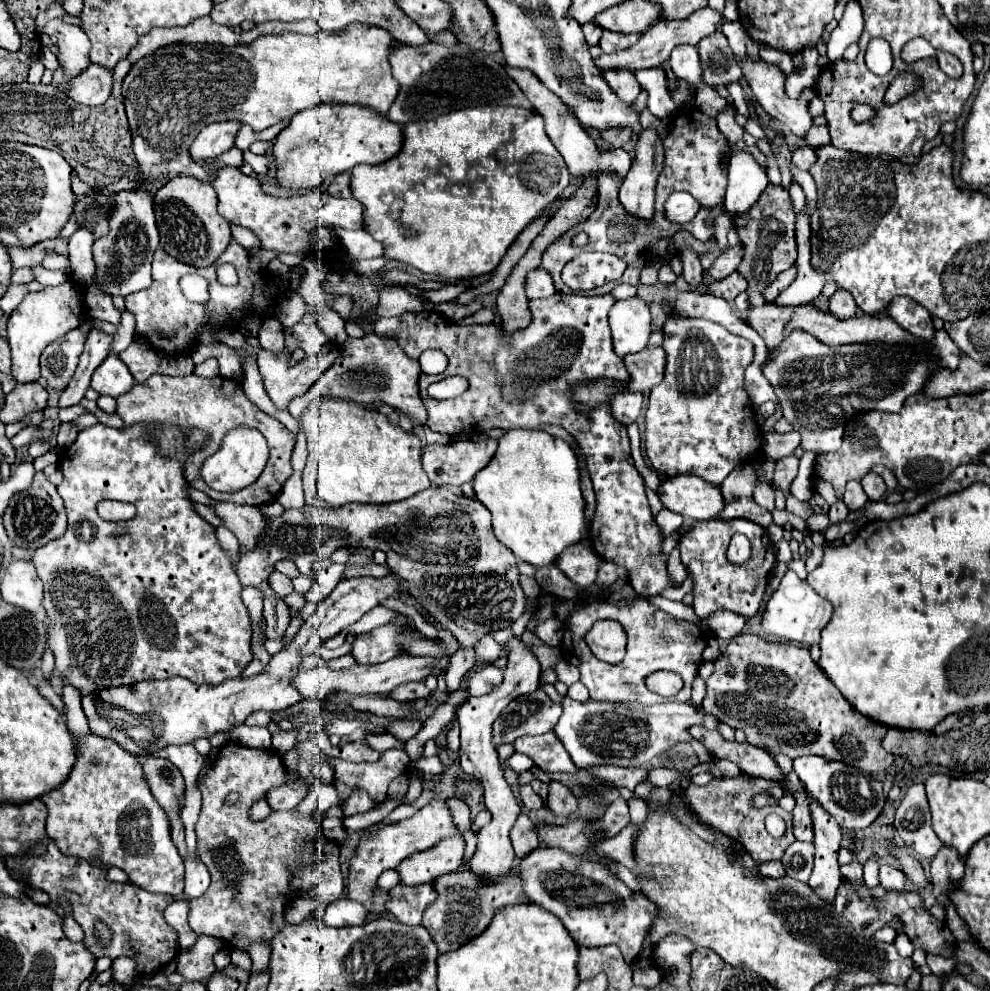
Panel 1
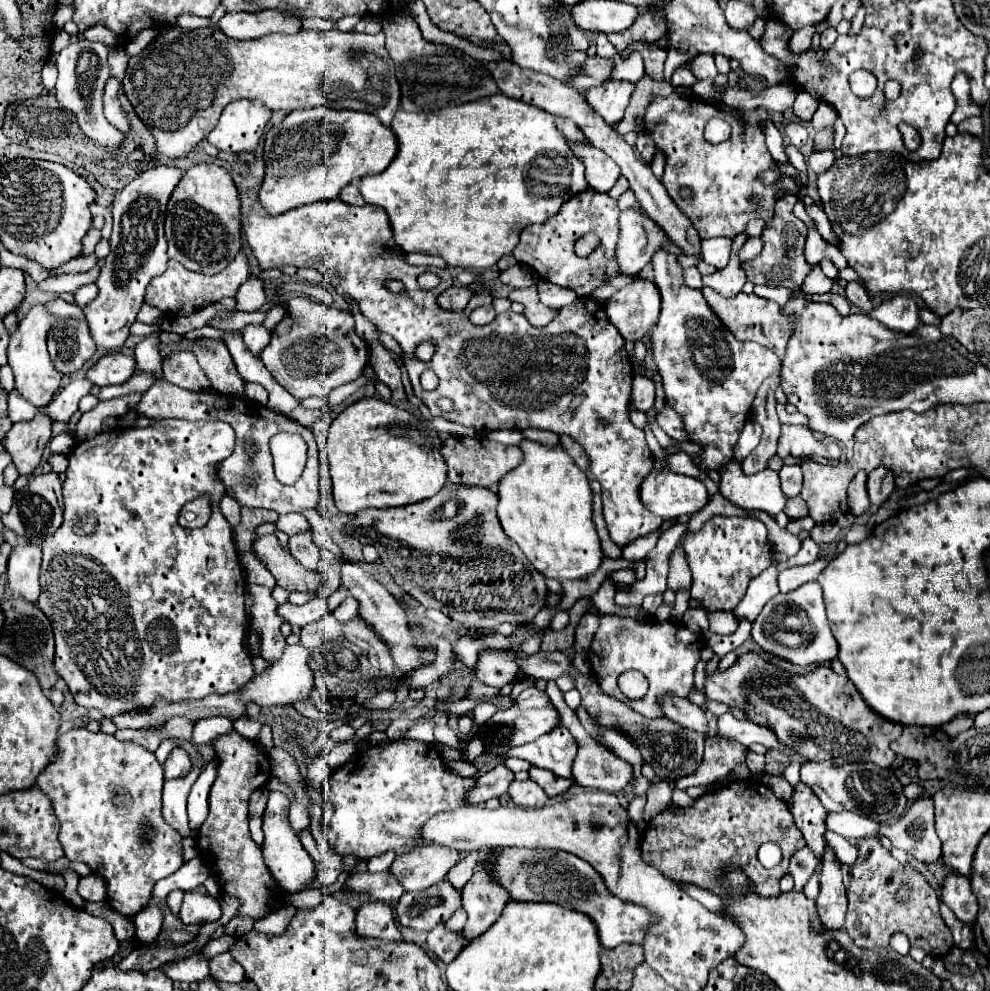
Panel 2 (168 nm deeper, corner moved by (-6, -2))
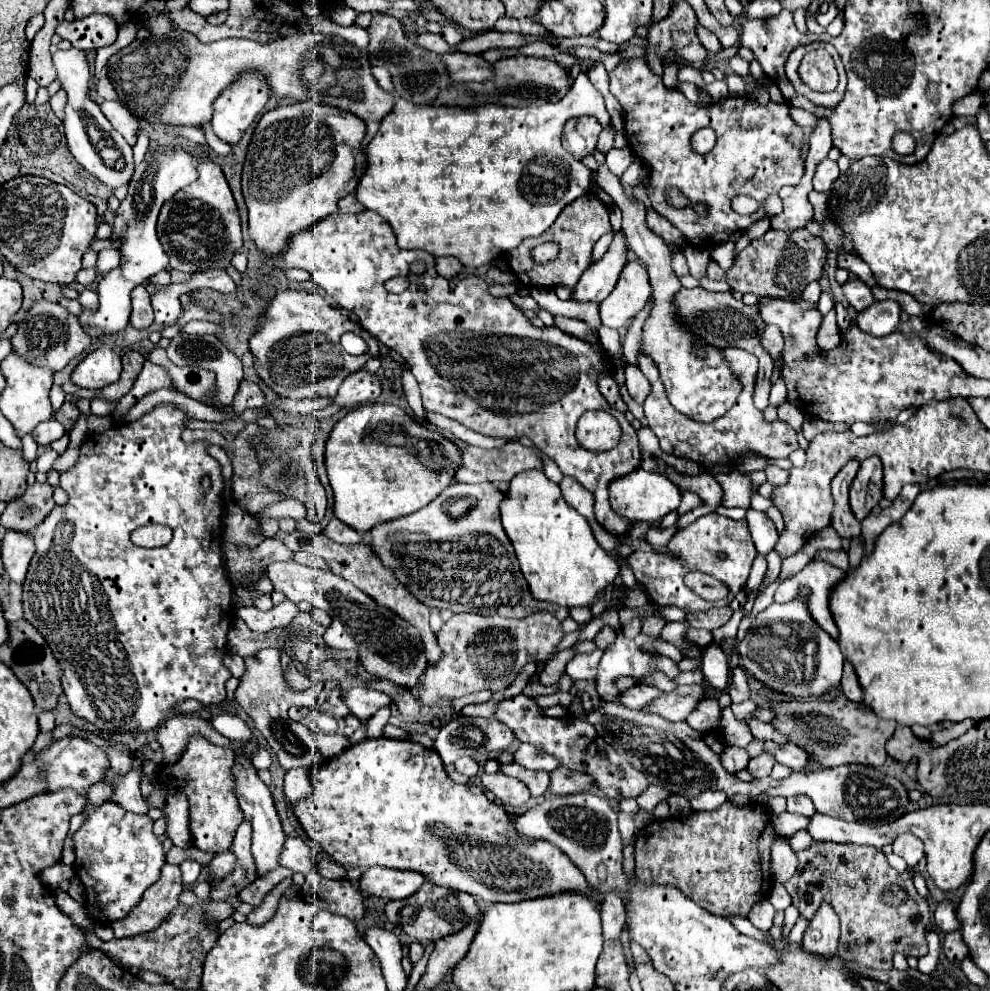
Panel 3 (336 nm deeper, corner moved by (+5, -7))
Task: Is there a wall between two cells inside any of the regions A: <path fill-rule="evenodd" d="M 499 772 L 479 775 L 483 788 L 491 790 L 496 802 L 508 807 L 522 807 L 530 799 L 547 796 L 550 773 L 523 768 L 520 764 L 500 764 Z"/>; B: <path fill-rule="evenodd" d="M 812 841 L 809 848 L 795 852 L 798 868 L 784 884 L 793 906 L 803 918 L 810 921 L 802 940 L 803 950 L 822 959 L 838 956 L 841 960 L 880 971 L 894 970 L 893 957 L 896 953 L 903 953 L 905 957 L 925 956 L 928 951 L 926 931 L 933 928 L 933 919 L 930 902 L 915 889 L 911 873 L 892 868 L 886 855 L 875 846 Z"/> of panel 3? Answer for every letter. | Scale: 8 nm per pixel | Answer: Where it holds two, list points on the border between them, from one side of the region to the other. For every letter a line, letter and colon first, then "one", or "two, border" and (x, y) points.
A: two, border (499, 772), (517, 778), (532, 797)
B: two, border (810, 921), (823, 902), (830, 905), (839, 921), (838, 955)

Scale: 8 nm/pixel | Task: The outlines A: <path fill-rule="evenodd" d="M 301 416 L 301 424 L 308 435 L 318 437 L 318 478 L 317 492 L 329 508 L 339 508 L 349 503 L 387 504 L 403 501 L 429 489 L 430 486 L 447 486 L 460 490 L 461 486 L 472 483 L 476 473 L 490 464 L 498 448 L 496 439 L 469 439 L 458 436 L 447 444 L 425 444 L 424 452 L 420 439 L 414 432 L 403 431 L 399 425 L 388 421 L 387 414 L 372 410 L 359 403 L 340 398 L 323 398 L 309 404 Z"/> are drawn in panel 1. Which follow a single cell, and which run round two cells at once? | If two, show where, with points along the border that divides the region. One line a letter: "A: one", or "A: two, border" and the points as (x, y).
A: two, border (423, 452), (420, 455), (421, 467), (432, 484)

